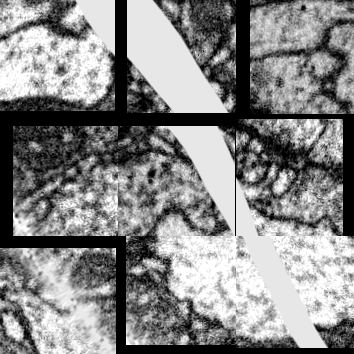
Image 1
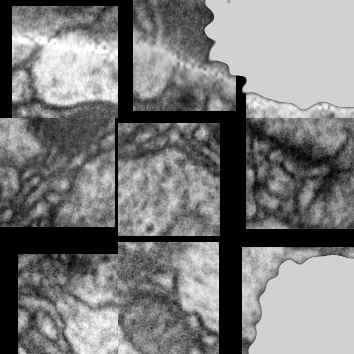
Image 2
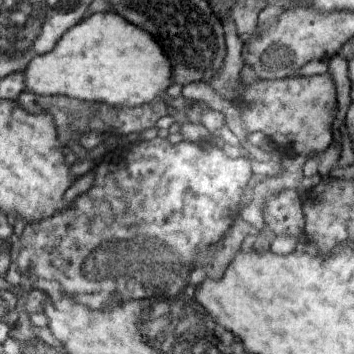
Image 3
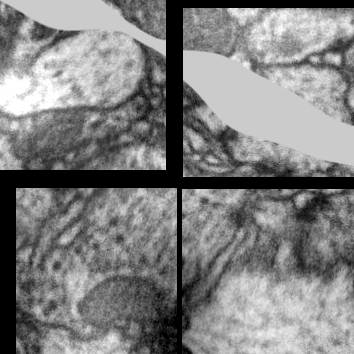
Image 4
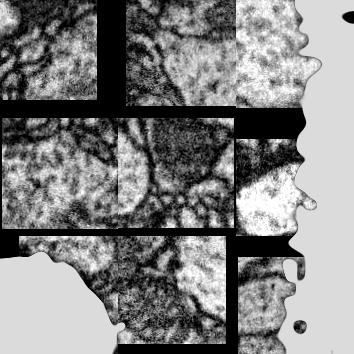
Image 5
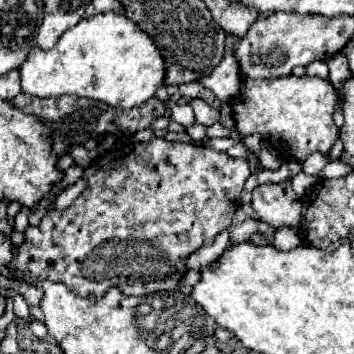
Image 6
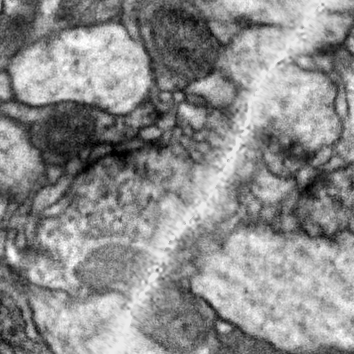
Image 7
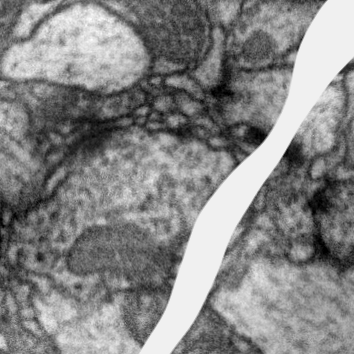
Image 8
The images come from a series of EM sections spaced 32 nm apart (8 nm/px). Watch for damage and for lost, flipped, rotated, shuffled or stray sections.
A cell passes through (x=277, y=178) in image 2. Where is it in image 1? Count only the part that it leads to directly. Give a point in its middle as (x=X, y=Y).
(x=254, y=170)

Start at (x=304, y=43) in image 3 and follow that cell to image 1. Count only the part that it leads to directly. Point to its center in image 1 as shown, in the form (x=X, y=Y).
(x=301, y=25)

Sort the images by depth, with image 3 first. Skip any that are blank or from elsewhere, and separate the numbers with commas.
3, 8, 6, 4, 7, 5, 2, 1

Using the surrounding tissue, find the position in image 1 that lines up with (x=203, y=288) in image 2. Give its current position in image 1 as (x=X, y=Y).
(x=196, y=274)

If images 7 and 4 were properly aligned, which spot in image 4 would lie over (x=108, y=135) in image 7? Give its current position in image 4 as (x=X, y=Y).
(x=95, y=133)

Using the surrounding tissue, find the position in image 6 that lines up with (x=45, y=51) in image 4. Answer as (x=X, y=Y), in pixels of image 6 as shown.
(x=70, y=28)

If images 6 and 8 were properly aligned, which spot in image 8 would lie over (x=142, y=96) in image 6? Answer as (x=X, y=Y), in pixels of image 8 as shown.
(x=122, y=85)

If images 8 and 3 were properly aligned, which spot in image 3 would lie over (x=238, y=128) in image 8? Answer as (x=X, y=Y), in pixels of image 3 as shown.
(x=253, y=136)

